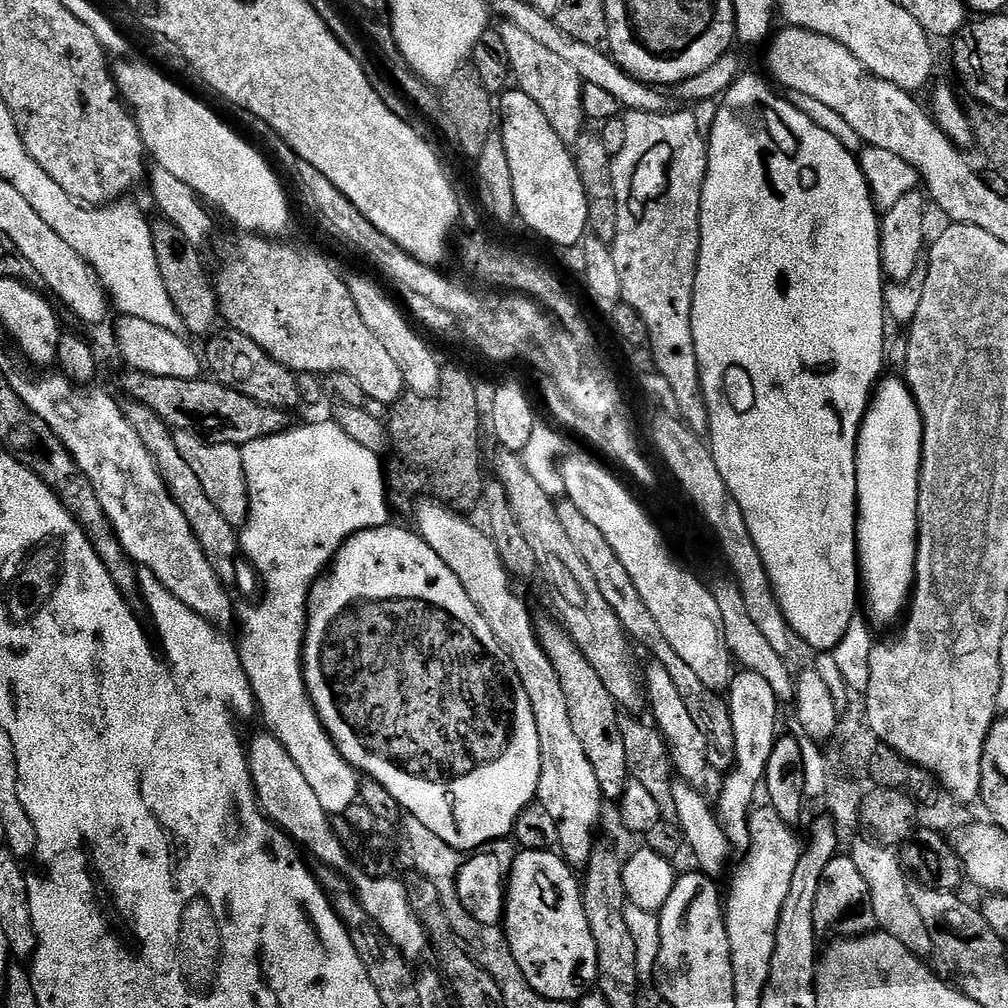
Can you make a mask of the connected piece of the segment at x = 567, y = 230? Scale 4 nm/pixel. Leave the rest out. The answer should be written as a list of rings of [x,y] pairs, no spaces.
[[[519,90],[507,92],[498,100],[498,135],[504,141],[510,164],[517,217],[524,219],[530,231],[558,247],[572,248],[575,244],[577,247],[589,226],[586,193],[569,145],[554,134],[554,126],[546,122],[546,114],[538,110],[538,102],[530,94]]]

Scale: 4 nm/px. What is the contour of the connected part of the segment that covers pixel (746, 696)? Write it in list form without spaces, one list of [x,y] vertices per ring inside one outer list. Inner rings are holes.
[[[740,670],[732,677],[732,683],[726,689],[726,699],[730,718],[734,726],[734,742],[736,743],[736,762],[730,771],[723,777],[724,785],[720,788],[720,808],[718,804],[718,815],[720,824],[724,827],[724,833],[728,835],[728,843],[733,849],[747,849],[748,846],[748,817],[750,809],[753,807],[752,799],[756,796],[756,791],[761,791],[764,783],[764,771],[770,762],[770,754],[774,750],[778,739],[776,732],[776,706],[778,706],[777,696],[770,688],[770,683],[765,678],[754,672]]]

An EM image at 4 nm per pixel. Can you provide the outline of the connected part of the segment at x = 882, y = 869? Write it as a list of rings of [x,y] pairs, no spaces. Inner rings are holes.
[[[857,838],[851,850],[854,866],[862,878],[866,878],[866,886],[870,886],[870,902],[874,902],[874,918],[879,931],[887,936],[898,938],[906,950],[913,952],[915,956],[928,958],[932,956],[932,939],[930,932],[926,930],[926,924],[922,922],[922,914],[918,914],[918,906],[914,906],[910,876],[906,871],[901,857],[896,856],[891,847],[885,846],[875,839]],[[909,880],[909,884],[908,884]]]

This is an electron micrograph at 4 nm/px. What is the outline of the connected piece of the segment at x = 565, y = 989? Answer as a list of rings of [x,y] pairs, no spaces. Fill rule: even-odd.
[[[521,851],[519,855],[510,864],[510,879],[506,884],[506,915],[502,921],[514,962],[518,962],[518,970],[522,970],[524,980],[538,994],[548,1000],[579,1001],[581,996],[593,991],[598,974],[598,950],[594,946],[594,934],[590,934],[590,922],[586,922],[581,881],[568,861],[555,851]]]

